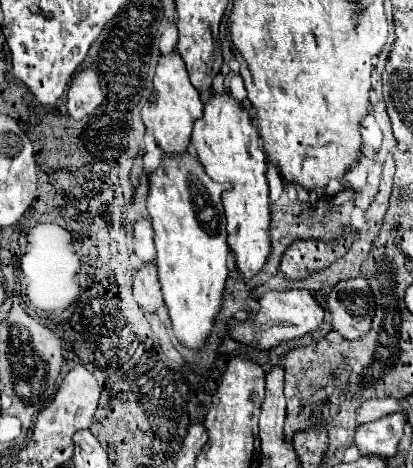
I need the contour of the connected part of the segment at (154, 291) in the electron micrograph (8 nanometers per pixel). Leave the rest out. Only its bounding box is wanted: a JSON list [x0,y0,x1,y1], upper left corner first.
[133,264,163,314]

